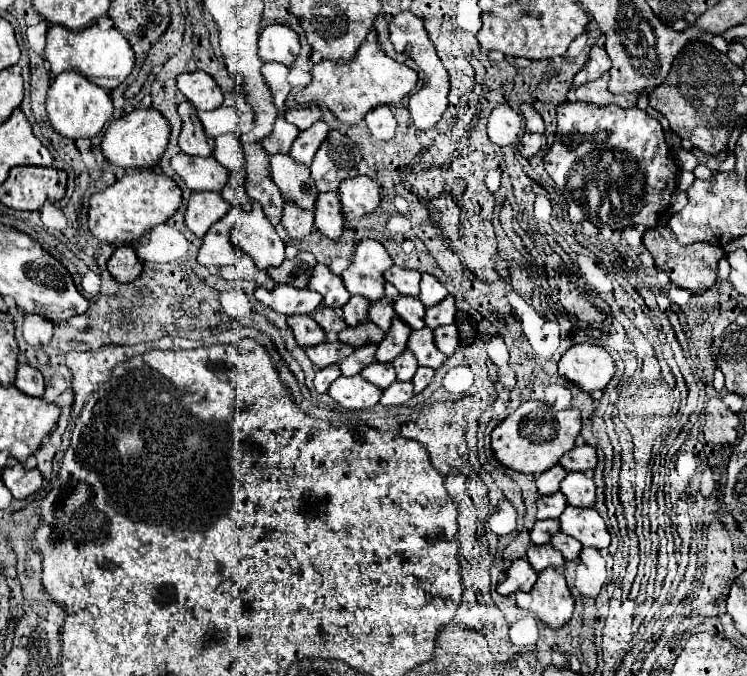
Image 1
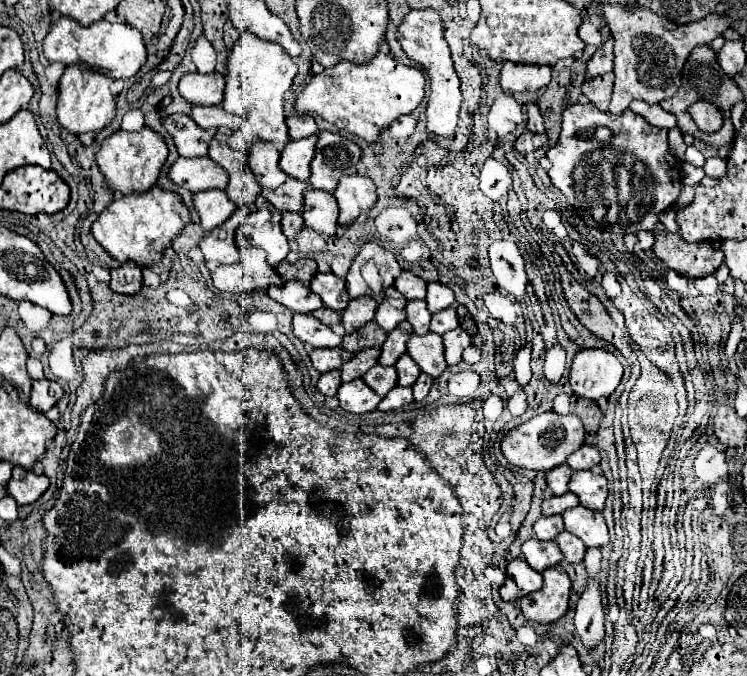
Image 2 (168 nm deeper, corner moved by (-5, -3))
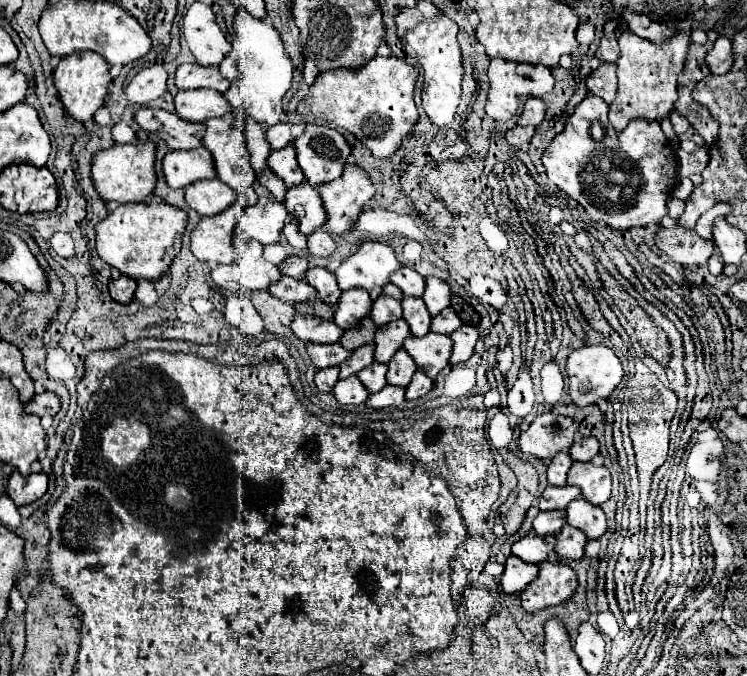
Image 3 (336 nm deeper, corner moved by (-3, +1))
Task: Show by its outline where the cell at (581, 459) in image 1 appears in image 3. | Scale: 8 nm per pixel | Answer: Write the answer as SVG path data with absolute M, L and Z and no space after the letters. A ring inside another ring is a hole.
M593 436L579 438L577 442L573 442L573 446L569 450L569 454L575 462L589 462L597 452L599 452L599 442Z

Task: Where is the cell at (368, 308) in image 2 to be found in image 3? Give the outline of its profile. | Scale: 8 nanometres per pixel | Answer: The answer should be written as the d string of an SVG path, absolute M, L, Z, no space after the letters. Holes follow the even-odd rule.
M353 288L353 290L345 290L335 306L335 316L333 322L347 330L351 326L355 326L363 316L369 314L373 300L369 298L369 294L363 288Z

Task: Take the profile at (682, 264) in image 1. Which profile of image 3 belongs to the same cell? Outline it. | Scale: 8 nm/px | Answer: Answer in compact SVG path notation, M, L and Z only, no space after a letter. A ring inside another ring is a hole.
M683 226L675 228L659 228L655 234L655 244L663 250L673 262L683 266L699 266L707 264L713 254L713 242L701 238L695 230L687 230Z

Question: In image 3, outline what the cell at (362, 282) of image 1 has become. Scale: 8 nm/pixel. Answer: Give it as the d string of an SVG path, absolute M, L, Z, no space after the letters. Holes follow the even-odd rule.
M365 242L335 270L335 276L341 290L365 288L375 300L399 266L401 264L391 246L381 242Z

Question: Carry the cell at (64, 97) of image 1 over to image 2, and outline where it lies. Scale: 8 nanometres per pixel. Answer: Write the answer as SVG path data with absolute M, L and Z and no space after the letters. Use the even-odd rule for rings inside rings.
M85 64L67 66L59 80L59 100L57 100L57 118L63 128L71 134L99 132L111 124L115 116L115 96L111 94L113 80L93 68L85 68Z

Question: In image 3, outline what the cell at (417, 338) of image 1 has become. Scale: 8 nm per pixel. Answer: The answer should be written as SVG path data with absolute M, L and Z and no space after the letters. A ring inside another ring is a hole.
M425 334L423 338L415 338L415 336L407 336L407 340L403 342L403 348L411 354L411 358L415 360L415 364L431 378L435 380L435 376L447 366L451 350L453 350L453 342L449 336L443 334Z

